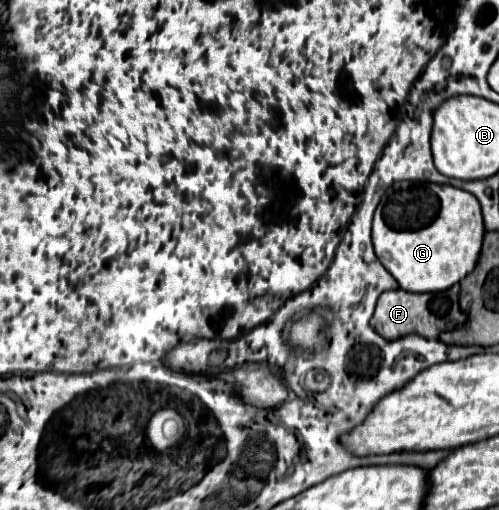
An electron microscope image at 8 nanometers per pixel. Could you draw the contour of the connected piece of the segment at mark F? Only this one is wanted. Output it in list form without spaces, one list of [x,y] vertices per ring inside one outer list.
[[[454,285],[452,289],[444,293],[420,293],[420,295],[408,293],[404,289],[384,291],[378,299],[370,325],[384,339],[398,339],[410,333],[416,333],[428,339],[438,339],[442,331],[448,331],[448,329],[454,329],[466,323],[466,315],[462,313],[458,305],[458,291],[460,291],[458,285]]]

